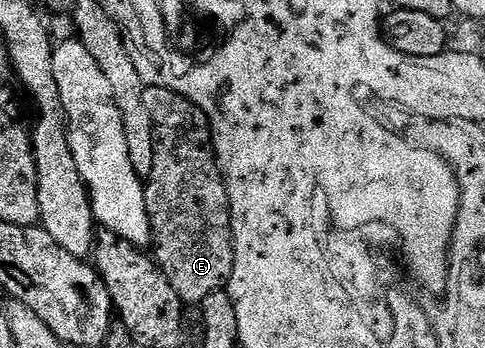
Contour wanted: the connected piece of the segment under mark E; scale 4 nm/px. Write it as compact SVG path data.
M147 86L143 92L143 99L145 100L145 108L149 112L149 120L153 120L153 172L145 180L145 204L151 225L153 257L159 269L163 271L163 275L169 280L169 284L173 284L173 292L177 292L177 296L182 302L201 304L205 300L205 296L226 287L227 281L233 276L233 260L235 259L235 245L231 235L229 192L225 188L223 173L219 171L219 161L215 159L215 146L211 142L211 124L201 112L201 108L197 108L188 98L172 90L166 90L160 86Z

